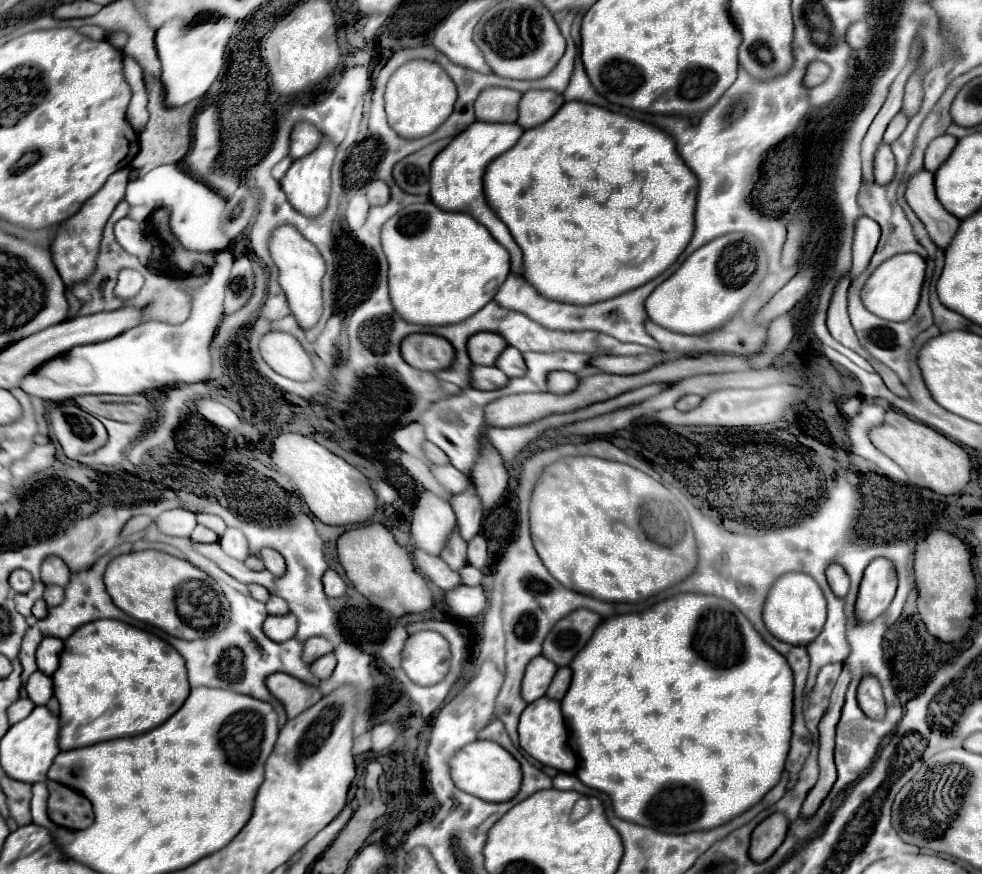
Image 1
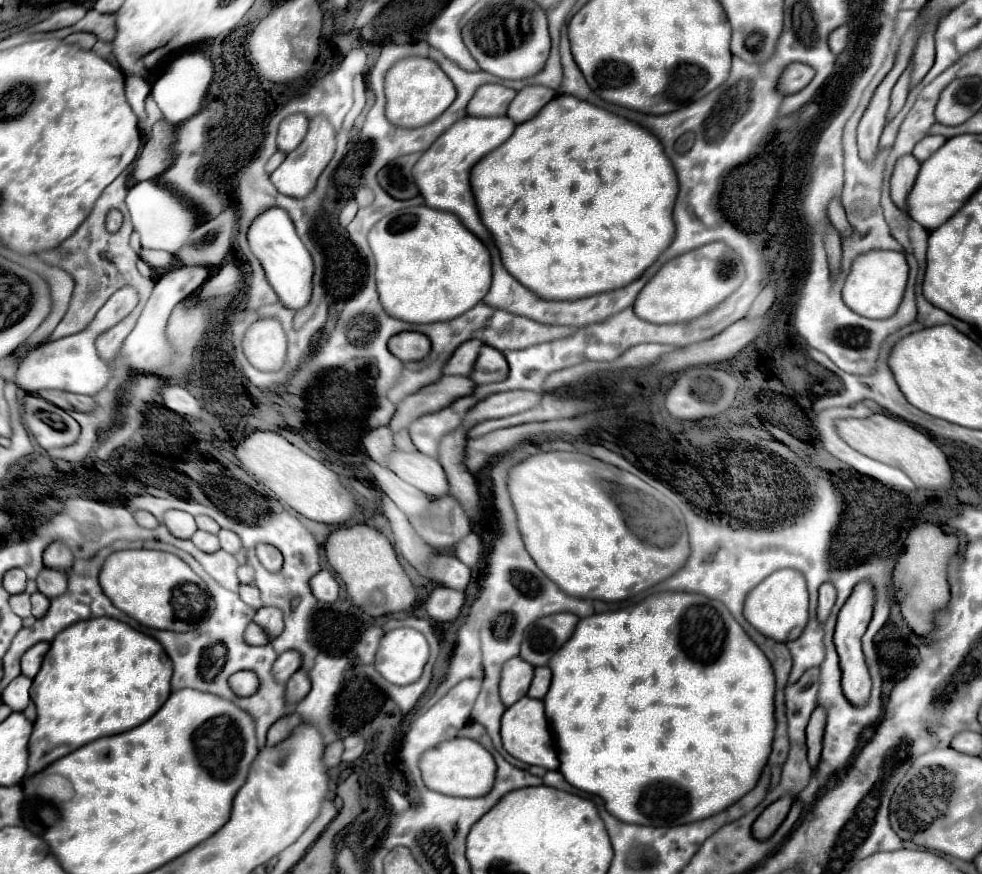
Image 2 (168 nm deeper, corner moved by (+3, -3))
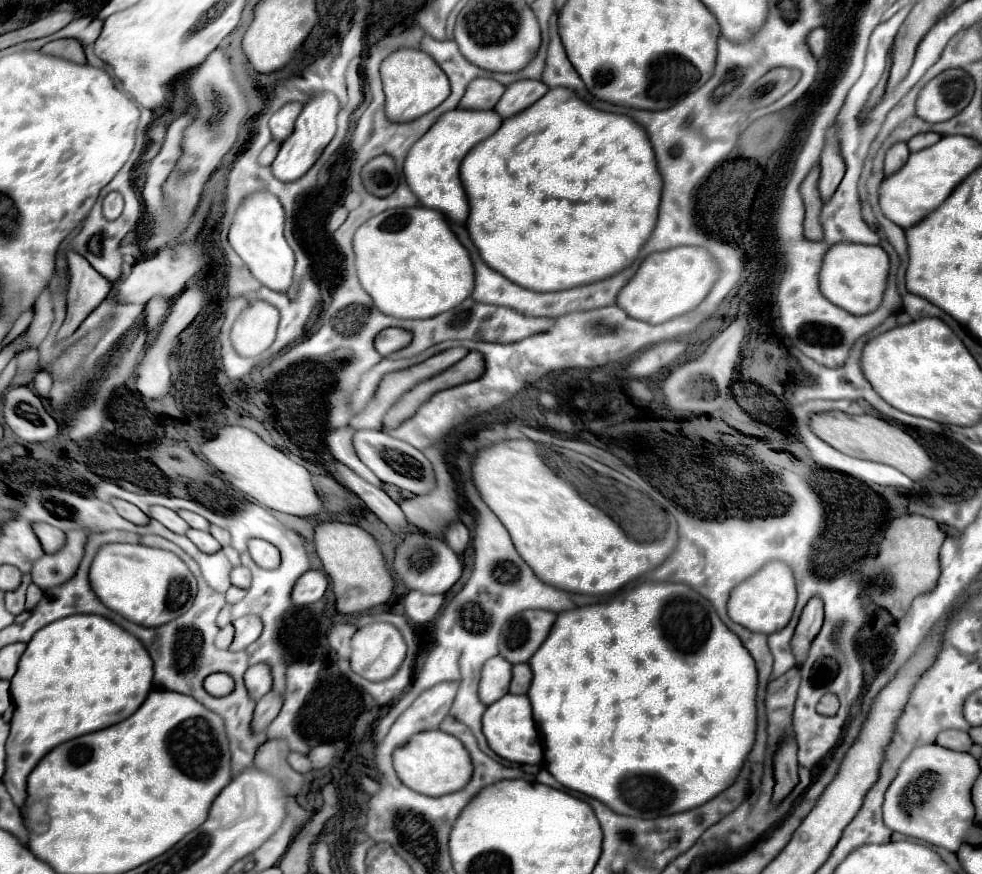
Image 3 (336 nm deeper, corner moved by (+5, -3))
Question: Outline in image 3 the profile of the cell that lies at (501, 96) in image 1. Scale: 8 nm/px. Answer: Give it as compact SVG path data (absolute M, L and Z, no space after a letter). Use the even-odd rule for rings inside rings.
M475 79L471 81L471 85L467 87L467 93L463 95L463 101L459 103L459 107L463 109L493 109L497 105L497 101L501 99L505 87L501 83L497 83L495 79Z

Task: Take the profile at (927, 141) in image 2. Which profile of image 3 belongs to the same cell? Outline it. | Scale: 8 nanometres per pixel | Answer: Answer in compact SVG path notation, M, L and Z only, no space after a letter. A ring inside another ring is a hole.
M919 133L919 135L915 135L913 139L907 141L907 147L909 147L909 151L915 153L915 151L921 151L921 149L935 145L939 139L941 139L939 133Z

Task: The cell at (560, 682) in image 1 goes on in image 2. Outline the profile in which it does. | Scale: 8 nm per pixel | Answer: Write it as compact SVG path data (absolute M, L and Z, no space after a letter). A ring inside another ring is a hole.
M535 667L535 675L533 675L533 681L531 681L527 697L543 699L545 693L549 691L549 685L551 685L551 671L549 671L549 667Z

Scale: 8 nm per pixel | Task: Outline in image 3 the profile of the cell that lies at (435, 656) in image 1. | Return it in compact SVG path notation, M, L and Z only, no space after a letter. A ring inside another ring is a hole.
M391 623L359 627L351 647L351 669L369 681L393 677L407 657L407 643Z

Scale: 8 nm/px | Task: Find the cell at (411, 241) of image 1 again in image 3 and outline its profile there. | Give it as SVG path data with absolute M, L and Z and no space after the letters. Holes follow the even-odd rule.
M409 207L383 211L357 229L353 237L353 247L357 255L357 275L363 289L371 295L381 313L397 319L437 317L439 313L445 313L447 309L453 309L455 305L471 297L471 289L475 287L475 269L471 265L469 251L451 231L445 217L435 209Z

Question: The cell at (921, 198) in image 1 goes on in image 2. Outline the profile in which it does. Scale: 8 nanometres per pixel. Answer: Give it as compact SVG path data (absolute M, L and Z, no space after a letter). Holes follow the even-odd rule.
M903 155L895 163L895 169L891 175L891 199L903 211L905 211L907 193L915 183L917 171L919 171L919 161L913 155Z

